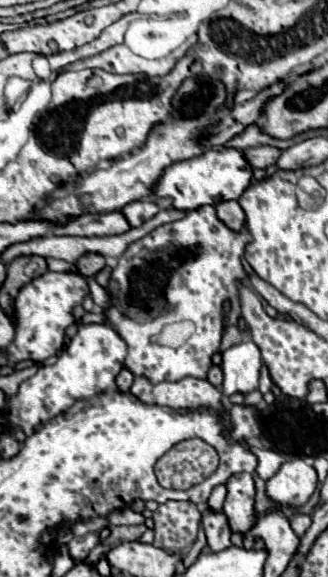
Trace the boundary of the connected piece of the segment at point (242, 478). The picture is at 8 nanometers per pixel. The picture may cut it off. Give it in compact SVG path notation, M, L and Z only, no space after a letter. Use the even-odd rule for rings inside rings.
M238 473L232 475L226 483L228 495L222 507L222 513L226 515L232 533L238 531L238 535L246 537L246 533L256 525L260 515L254 509L256 503L256 487L250 473Z

